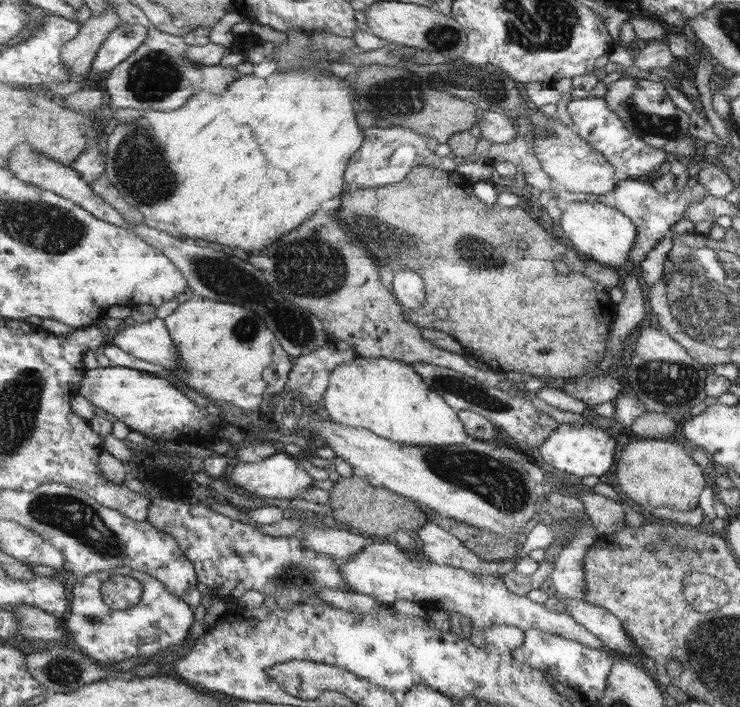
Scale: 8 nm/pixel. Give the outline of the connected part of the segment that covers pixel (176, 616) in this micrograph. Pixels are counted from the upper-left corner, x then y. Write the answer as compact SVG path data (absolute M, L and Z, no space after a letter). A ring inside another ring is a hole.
M128 566L101 570L85 578L77 577L70 597L70 616L65 622L67 630L87 656L112 667L116 667L116 663L127 658L151 656L167 650L169 646L181 644L187 638L191 626L195 624L194 608L188 602L168 592L167 587L159 579L149 576L148 572L139 572ZM119 573L133 576L143 585L141 602L127 610L110 607L102 597L101 587Z

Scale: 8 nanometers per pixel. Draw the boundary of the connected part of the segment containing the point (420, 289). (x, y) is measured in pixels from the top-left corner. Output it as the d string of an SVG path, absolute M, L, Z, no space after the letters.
M403 270L394 274L393 278L391 288L405 310L413 311L425 305L428 298L427 282L423 282L419 273L413 270Z

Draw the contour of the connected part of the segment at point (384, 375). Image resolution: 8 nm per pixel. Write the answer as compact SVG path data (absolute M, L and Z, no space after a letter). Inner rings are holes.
M357 356L349 364L336 368L330 376L330 385L324 396L324 408L328 416L339 424L353 428L366 428L371 432L409 446L439 446L469 443L470 434L465 430L459 412L449 406L443 396L433 390L423 377L408 363L391 358Z

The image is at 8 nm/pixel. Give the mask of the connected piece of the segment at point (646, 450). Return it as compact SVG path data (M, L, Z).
M633 437L620 453L616 478L626 501L645 512L661 506L683 512L695 510L705 486L712 484L703 468L691 457L688 446L679 437L674 440Z

